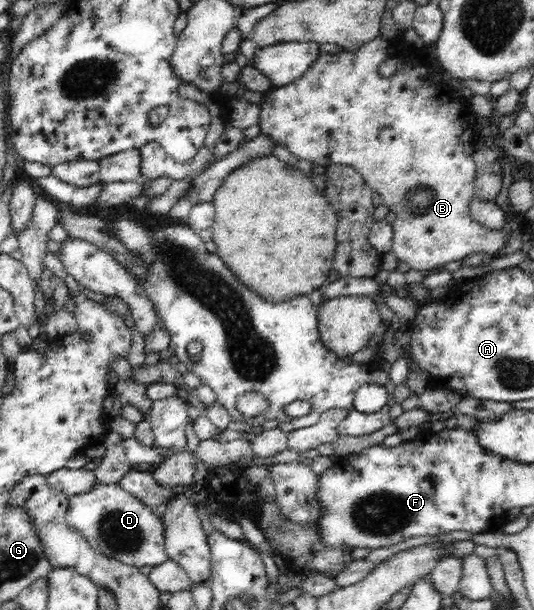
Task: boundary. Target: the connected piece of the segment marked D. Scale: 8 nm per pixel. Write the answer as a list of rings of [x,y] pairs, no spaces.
[[[97,482],[93,488],[68,499],[67,524],[85,536],[95,553],[139,570],[170,560],[165,551],[165,525],[161,517],[137,497],[123,490],[119,483]]]

